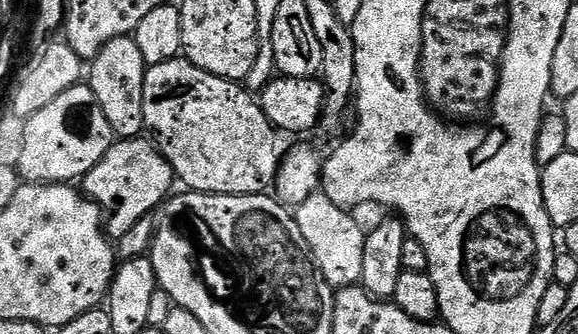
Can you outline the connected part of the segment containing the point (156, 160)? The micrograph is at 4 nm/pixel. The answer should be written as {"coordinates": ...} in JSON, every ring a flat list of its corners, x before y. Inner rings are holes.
{"coordinates":[[149,138,118,139,111,143,108,153,81,180,80,187,87,199,93,199,102,209,104,226,111,240,118,240,145,215,157,212,171,194,170,182,176,176,170,162,158,154]]}

